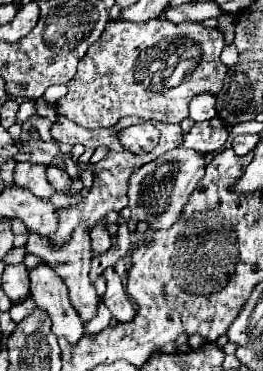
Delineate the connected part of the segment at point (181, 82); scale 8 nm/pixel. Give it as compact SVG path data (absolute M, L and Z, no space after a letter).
M163 17L145 23L109 21L99 41L79 61L77 73L73 81L69 81L67 85L69 93L57 101L57 111L61 111L67 119L87 129L113 127L125 115L165 119L165 123L181 123L185 117L189 117L189 101L197 93L221 91L227 73L227 67L219 59L223 47L225 47L223 33L219 29L205 27L203 23L197 21L183 21L181 25L175 25Z

